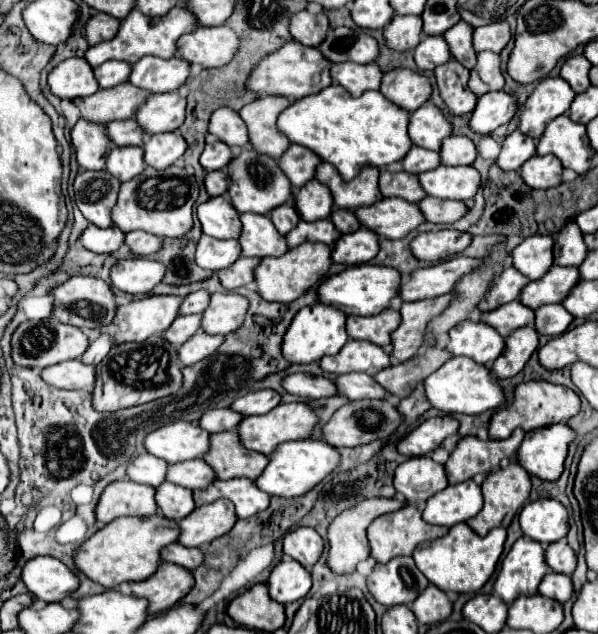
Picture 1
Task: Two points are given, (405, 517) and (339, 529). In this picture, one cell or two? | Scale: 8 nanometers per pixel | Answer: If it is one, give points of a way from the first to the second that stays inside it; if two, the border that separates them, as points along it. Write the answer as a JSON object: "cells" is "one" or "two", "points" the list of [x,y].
{"cells":"two","points":[[370,556],[370,547],[367,539],[368,526],[376,518],[403,508],[404,504]]}

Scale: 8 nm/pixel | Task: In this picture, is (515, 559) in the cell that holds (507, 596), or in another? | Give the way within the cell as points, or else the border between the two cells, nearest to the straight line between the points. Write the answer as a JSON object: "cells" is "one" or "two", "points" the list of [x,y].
{"cells":"one","points":[[507,577]]}

